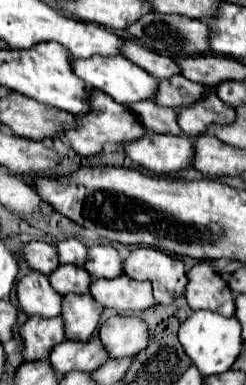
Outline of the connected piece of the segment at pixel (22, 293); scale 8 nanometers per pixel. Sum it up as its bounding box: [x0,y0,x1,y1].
[17,272,61,318]

